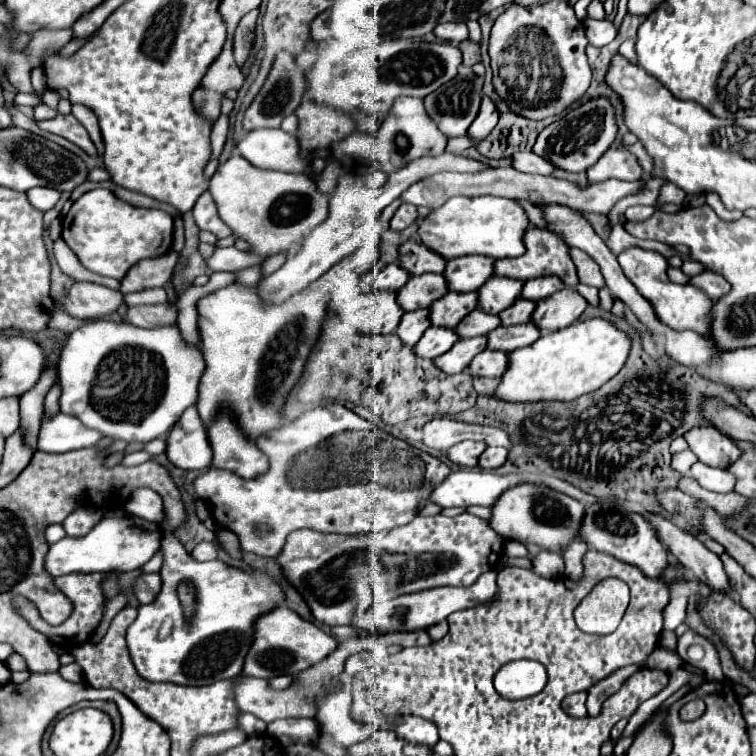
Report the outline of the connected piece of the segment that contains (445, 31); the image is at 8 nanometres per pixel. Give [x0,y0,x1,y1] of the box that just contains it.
[434,22,468,42]

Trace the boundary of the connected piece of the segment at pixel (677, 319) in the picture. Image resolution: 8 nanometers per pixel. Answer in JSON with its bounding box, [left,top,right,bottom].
[618,248,714,338]

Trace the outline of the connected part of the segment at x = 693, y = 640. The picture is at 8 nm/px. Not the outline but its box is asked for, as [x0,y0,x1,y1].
[678,630,724,680]

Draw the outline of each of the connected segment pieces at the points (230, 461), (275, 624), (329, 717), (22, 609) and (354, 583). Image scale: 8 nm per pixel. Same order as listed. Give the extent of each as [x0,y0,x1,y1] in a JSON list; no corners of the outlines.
[[208,412,270,480],[242,606,338,680],[316,674,370,746],[14,574,106,652],[278,514,506,626]]

